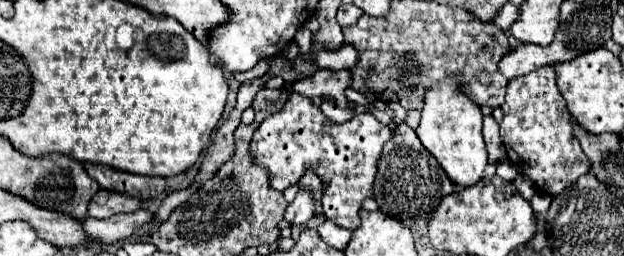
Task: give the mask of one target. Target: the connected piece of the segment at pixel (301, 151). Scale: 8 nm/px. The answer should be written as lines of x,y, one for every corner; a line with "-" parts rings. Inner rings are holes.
294,92
278,114
266,118
258,126
250,142
250,152
256,164
268,168
270,184
280,192
290,184
296,184
308,168
314,168
324,184
322,208
326,218
342,228
356,230
360,226
358,212
362,200
372,196
376,162
382,154
384,142
388,142
390,136
392,130
370,114
354,116
344,124
330,124
330,120
310,102
310,98

